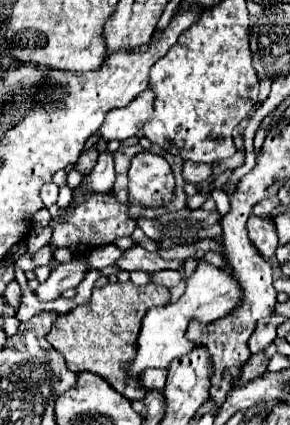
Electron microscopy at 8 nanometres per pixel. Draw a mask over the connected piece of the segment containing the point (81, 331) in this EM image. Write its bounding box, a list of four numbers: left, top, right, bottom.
[46,282,170,400]

